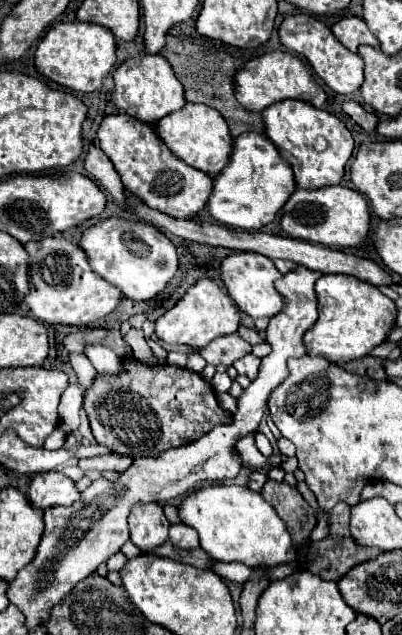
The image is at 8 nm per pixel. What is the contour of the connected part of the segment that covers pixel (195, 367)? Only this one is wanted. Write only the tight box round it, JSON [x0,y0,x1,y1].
[188,351,206,373]

